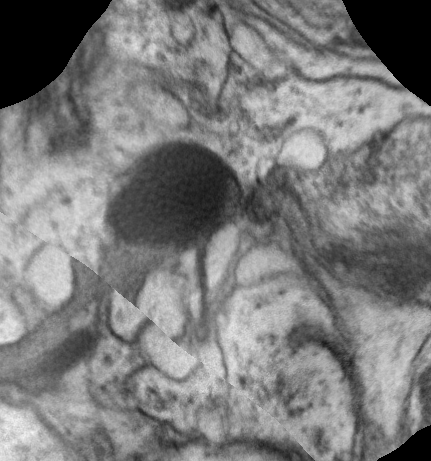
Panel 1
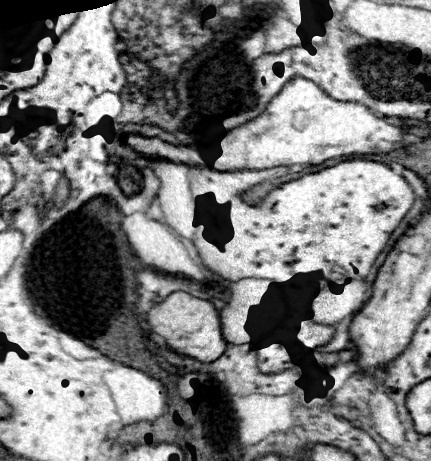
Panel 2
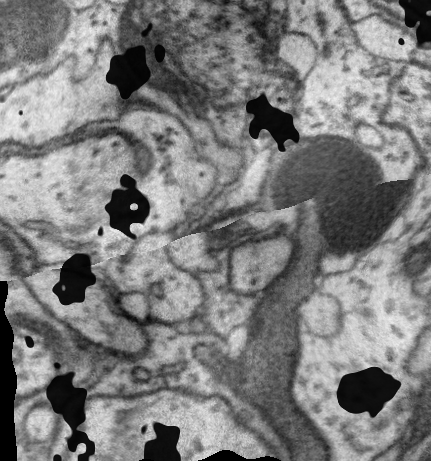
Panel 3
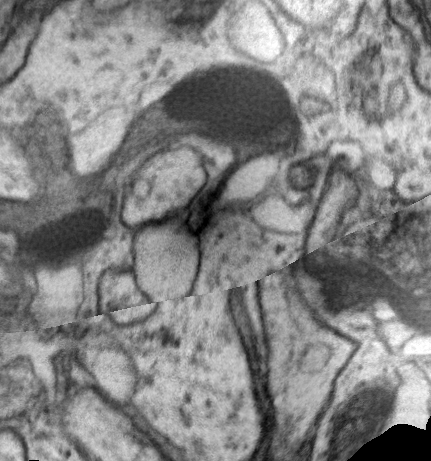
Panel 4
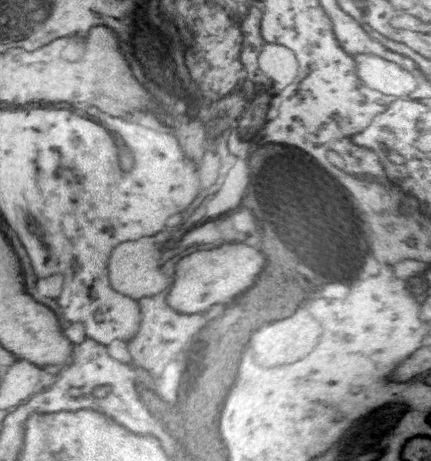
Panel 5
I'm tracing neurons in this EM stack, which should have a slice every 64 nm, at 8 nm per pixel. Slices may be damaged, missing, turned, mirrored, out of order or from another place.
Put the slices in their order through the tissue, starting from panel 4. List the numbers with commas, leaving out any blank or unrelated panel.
4, 2, 1, 5, 3

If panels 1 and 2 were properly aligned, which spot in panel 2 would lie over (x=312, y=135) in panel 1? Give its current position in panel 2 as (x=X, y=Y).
(x=91, y=97)

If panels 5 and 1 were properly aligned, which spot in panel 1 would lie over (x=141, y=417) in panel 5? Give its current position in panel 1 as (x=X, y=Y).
(x=58, y=408)

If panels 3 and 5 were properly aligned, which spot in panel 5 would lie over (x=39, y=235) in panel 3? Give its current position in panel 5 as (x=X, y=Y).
(x=26, y=236)

